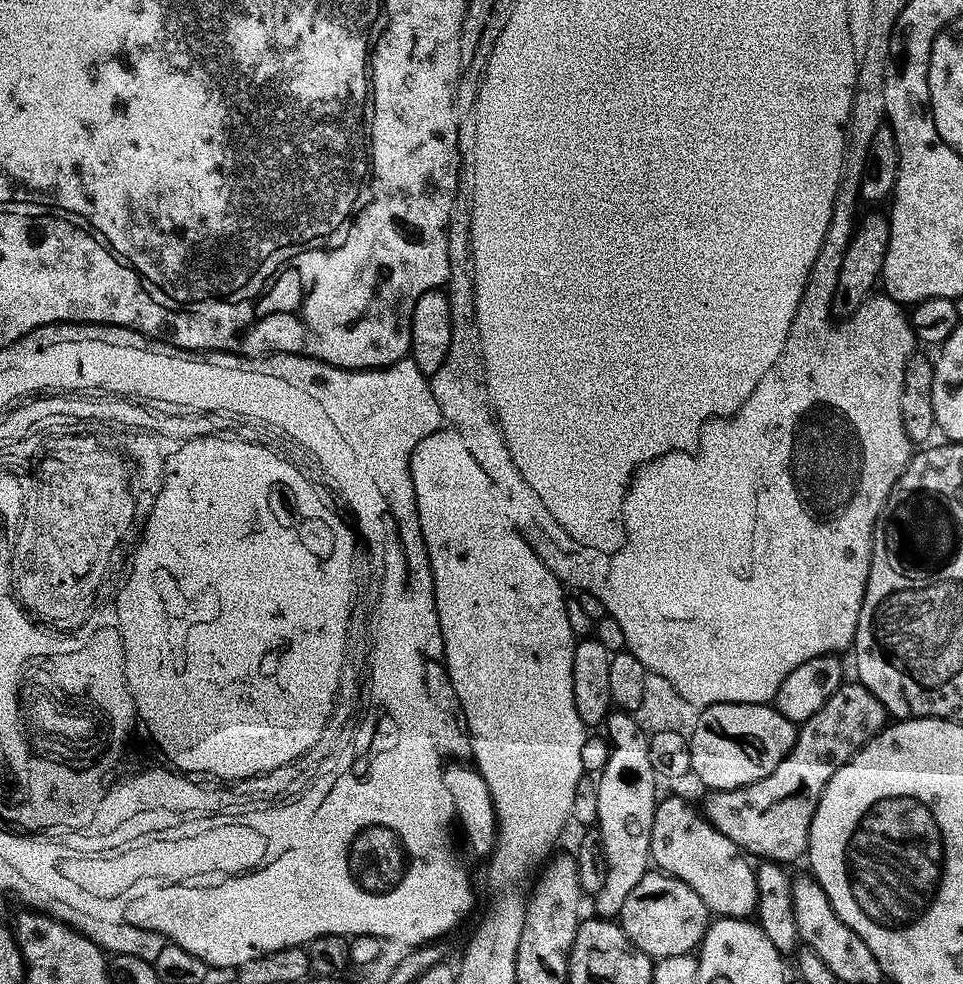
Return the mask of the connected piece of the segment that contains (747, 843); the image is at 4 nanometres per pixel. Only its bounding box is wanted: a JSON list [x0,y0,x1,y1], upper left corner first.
[702,682,889,866]

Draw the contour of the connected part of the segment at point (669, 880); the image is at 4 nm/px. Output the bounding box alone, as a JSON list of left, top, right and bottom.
[618,874,710,961]

